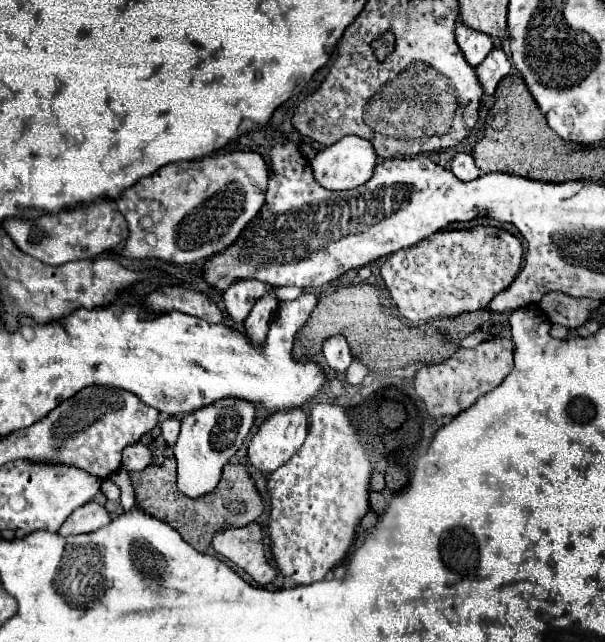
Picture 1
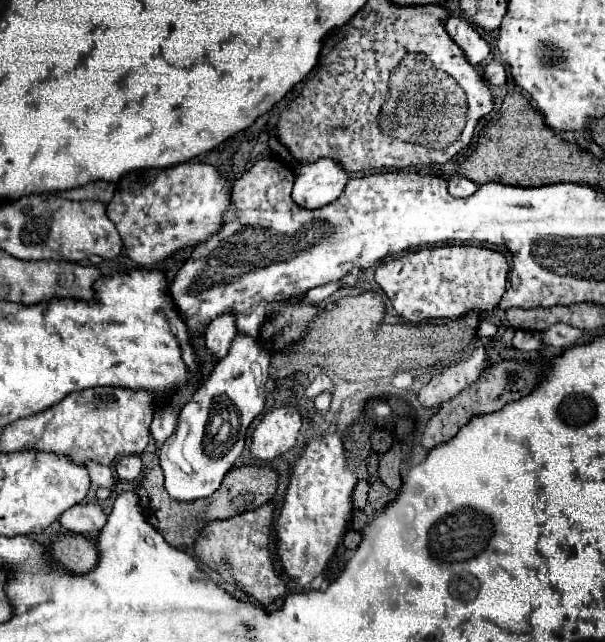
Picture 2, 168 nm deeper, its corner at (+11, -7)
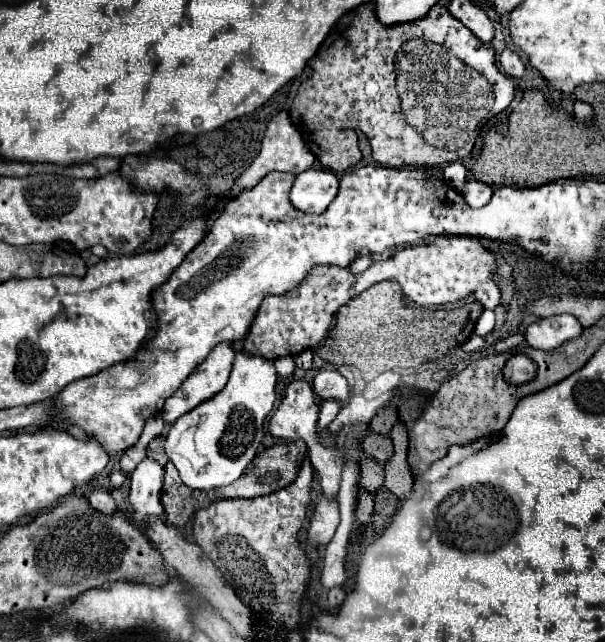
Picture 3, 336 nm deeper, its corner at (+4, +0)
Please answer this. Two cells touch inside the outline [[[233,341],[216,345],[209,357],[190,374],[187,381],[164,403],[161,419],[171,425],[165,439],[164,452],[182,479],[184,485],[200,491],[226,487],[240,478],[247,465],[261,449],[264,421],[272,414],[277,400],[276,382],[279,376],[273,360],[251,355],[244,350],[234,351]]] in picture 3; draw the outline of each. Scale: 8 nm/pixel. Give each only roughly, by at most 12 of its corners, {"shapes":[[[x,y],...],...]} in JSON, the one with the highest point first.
{"shapes":[[[223,341],[164,403],[172,426],[222,391],[233,367],[233,341]],[[235,352],[164,452],[200,491],[240,478],[274,410],[273,360]]]}

